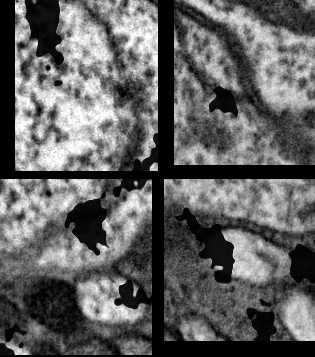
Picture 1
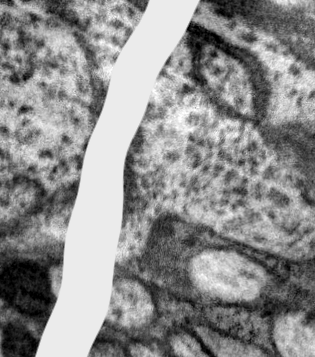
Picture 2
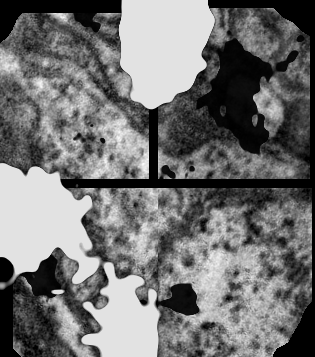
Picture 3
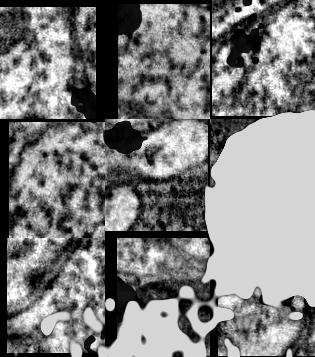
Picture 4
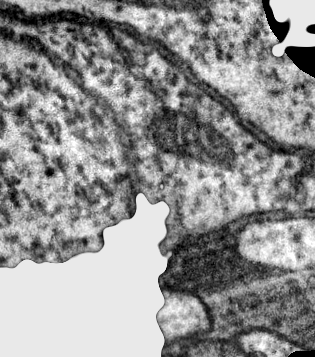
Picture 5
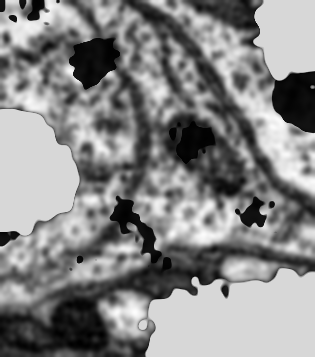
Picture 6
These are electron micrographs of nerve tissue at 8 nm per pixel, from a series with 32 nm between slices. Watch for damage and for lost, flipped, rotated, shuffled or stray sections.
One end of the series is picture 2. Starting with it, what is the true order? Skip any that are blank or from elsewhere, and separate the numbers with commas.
2, 3, 1, 4, 5, 6

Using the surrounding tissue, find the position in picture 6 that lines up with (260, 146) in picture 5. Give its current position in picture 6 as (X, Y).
(265, 179)

